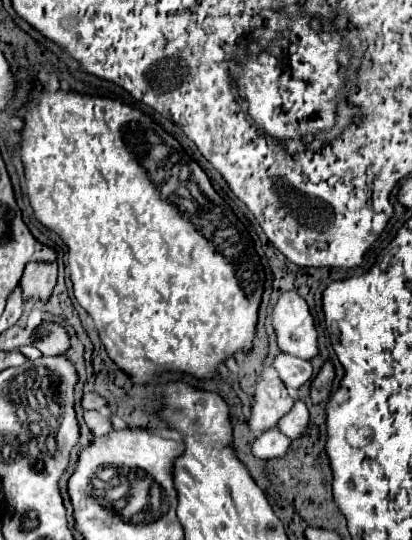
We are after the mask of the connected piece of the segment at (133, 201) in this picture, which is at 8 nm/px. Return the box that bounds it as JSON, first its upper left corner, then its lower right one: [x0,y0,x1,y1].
[20,85,264,383]

